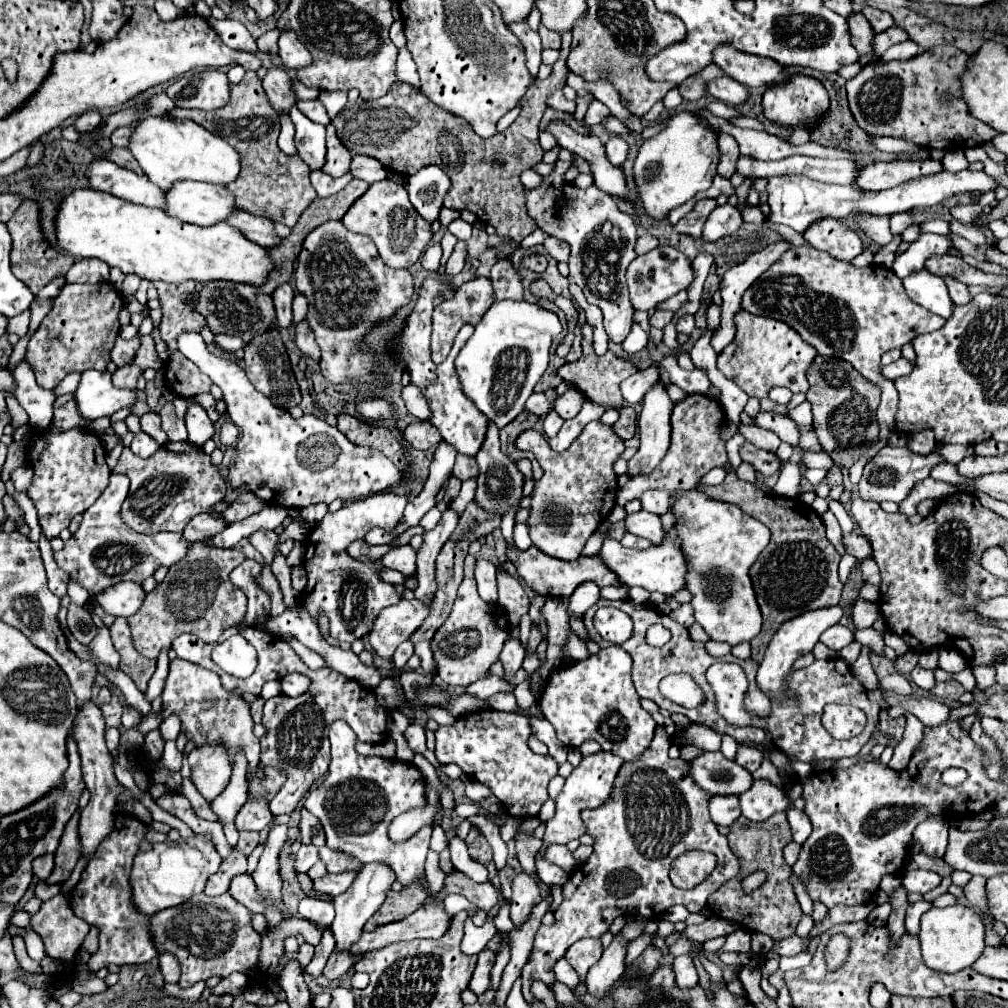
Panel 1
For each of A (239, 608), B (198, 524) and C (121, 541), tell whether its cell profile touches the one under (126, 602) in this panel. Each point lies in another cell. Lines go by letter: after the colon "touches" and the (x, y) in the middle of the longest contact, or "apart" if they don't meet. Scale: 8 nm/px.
A: touches (139, 608)
B: apart
C: touches (115, 584)

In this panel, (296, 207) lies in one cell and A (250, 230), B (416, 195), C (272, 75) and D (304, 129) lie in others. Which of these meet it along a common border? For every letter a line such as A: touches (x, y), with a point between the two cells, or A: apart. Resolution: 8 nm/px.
A: touches (255, 214)
B: apart
C: touches (268, 99)
D: touches (304, 162)

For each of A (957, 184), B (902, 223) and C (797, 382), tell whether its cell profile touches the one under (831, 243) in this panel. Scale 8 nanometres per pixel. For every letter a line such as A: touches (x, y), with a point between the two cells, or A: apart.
A: touches (821, 219)
B: apart
C: apart

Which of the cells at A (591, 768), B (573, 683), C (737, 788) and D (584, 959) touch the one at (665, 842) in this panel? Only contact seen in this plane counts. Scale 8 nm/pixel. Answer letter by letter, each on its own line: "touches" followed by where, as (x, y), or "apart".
A: touches (601, 804)
B: touches (645, 750)
C: touches (697, 782)
D: touches (578, 940)

